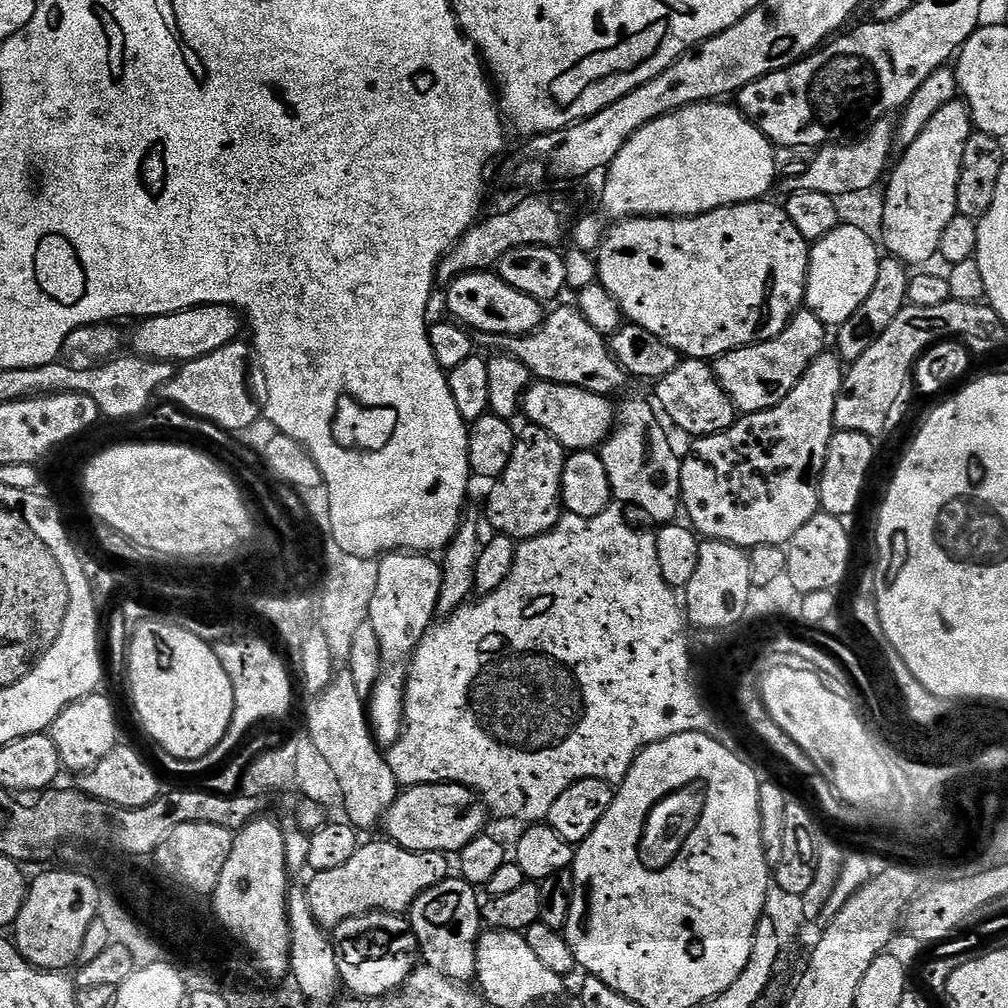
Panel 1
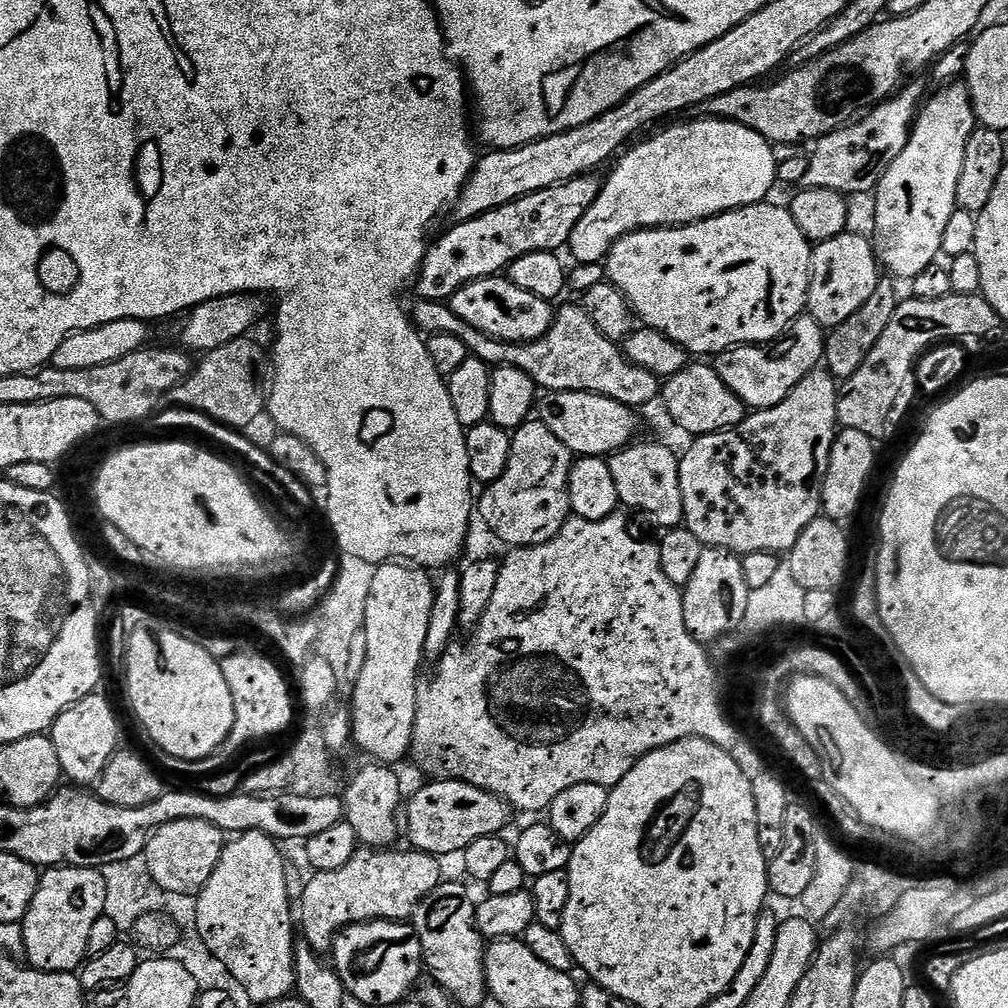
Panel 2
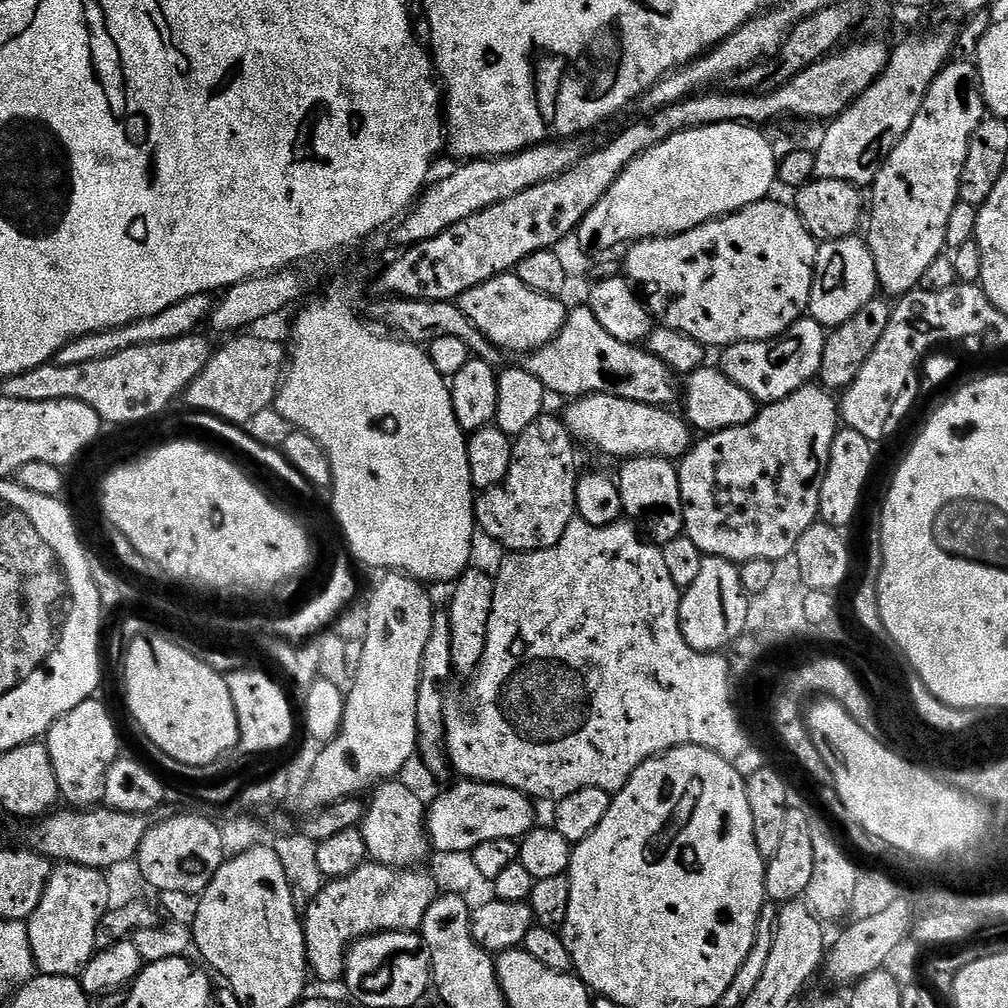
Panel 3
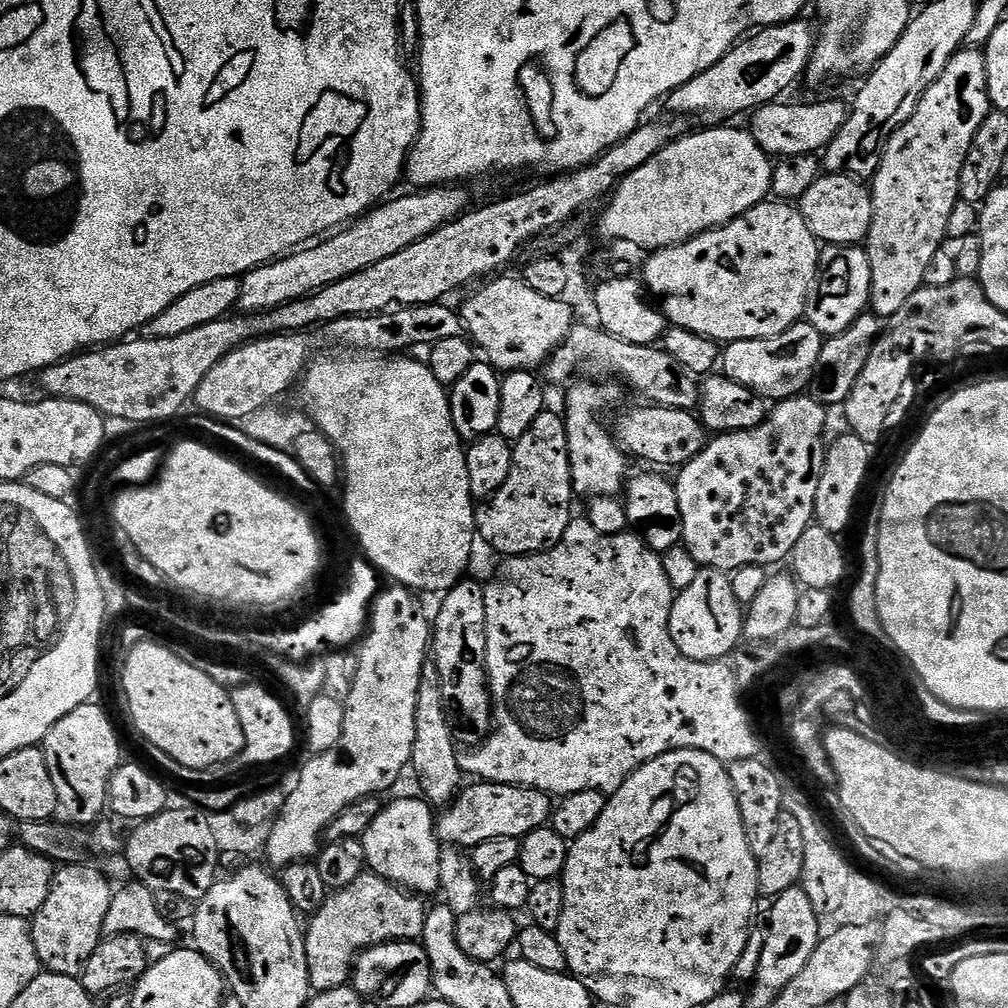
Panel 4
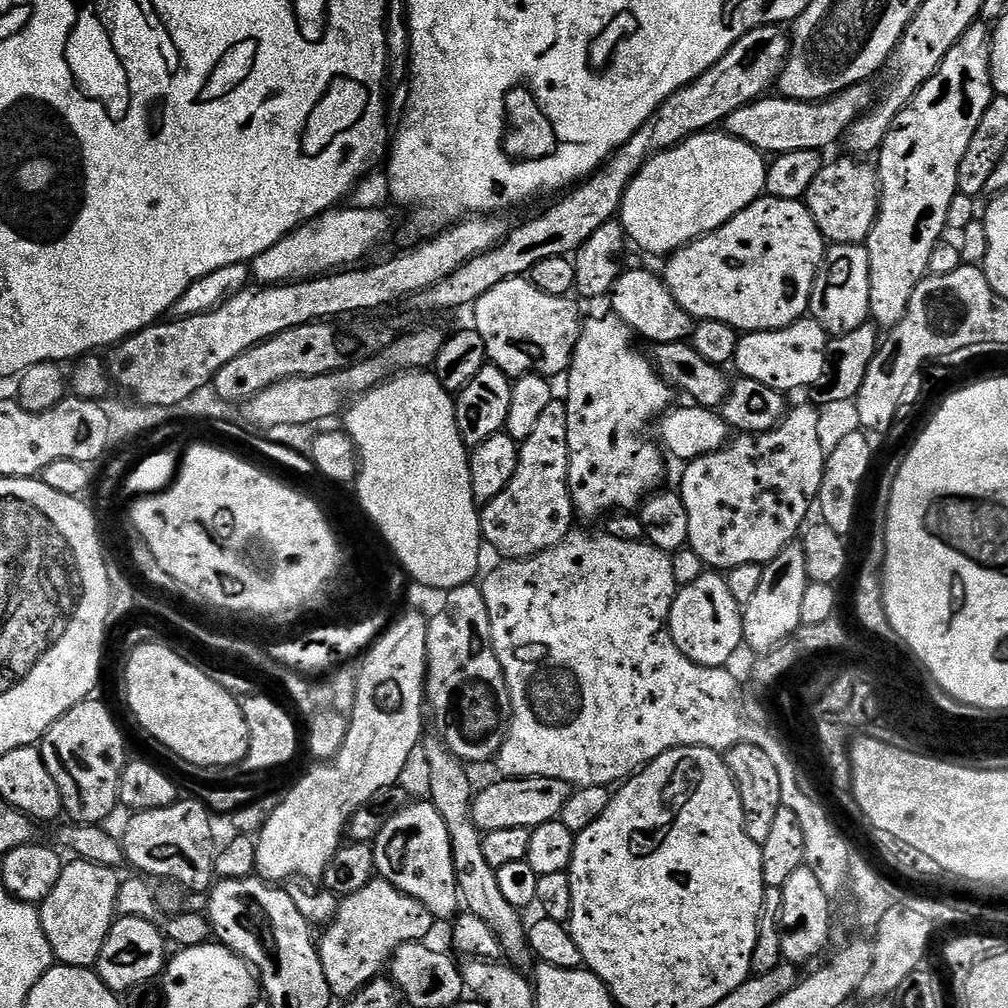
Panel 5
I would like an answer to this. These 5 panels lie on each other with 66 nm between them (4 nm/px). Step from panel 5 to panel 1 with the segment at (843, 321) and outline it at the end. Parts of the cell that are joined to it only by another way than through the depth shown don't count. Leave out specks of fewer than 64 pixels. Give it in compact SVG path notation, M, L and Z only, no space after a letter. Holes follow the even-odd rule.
M841 223L839 228L815 241L808 254L808 285L804 287L807 311L813 312L826 326L846 322L846 318L866 302L870 290L874 290L881 255L875 239L848 224Z

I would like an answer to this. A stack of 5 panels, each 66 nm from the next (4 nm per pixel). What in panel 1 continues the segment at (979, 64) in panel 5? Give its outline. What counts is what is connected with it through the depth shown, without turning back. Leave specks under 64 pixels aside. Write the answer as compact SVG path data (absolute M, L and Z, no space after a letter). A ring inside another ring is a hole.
M960 98L952 100L934 114L926 124L926 130L914 138L911 146L903 149L901 156L904 157L895 161L887 177L888 188L883 189L885 222L882 244L884 242L883 247L891 255L909 266L927 265L924 263L939 253L942 230L946 230L950 218L958 215L956 191L962 166L962 150L966 150L966 142L972 137L973 131L968 105Z

